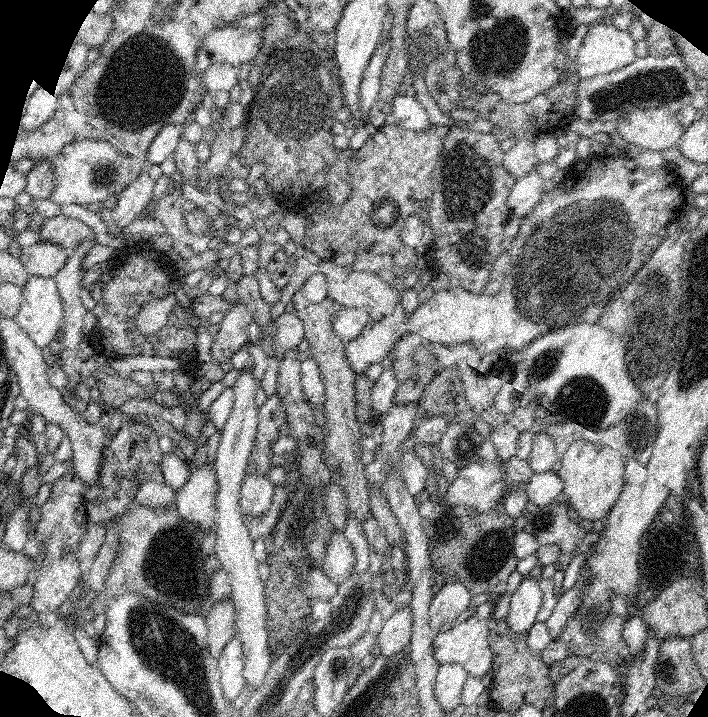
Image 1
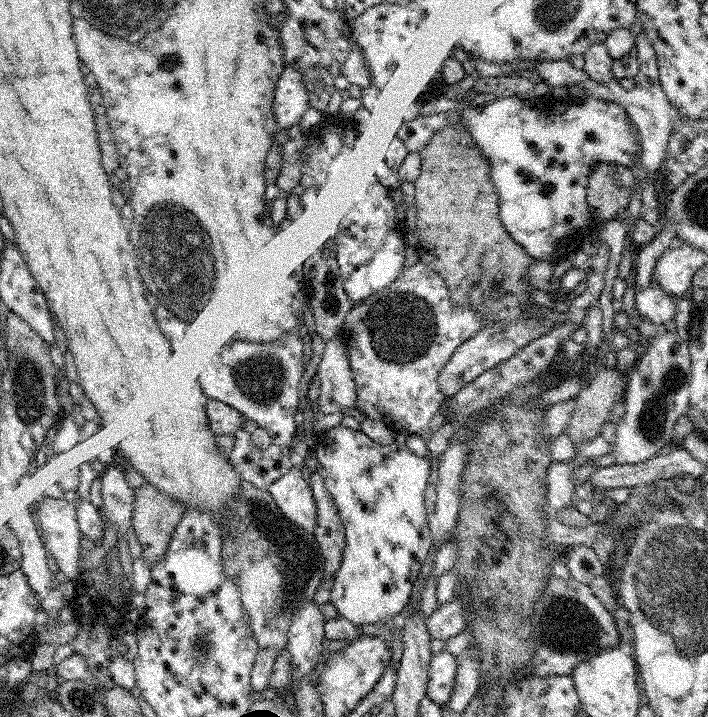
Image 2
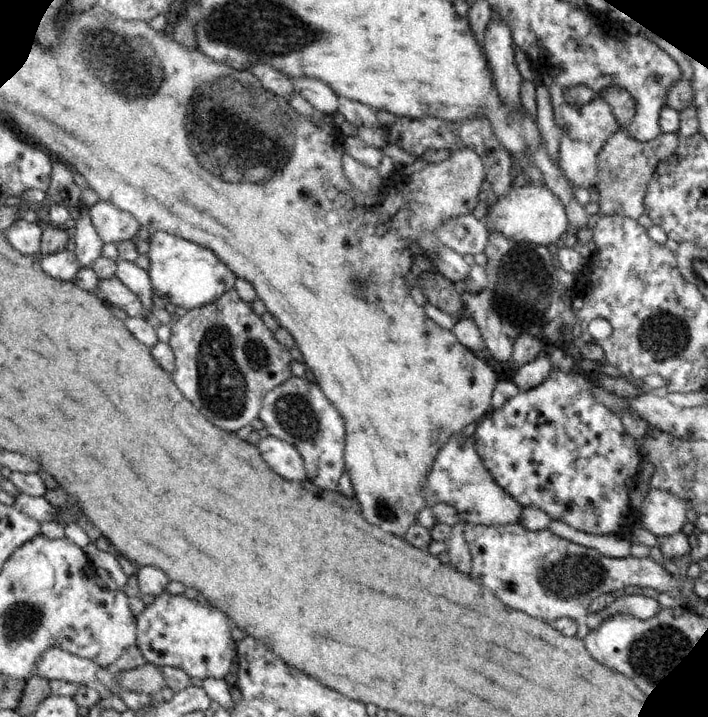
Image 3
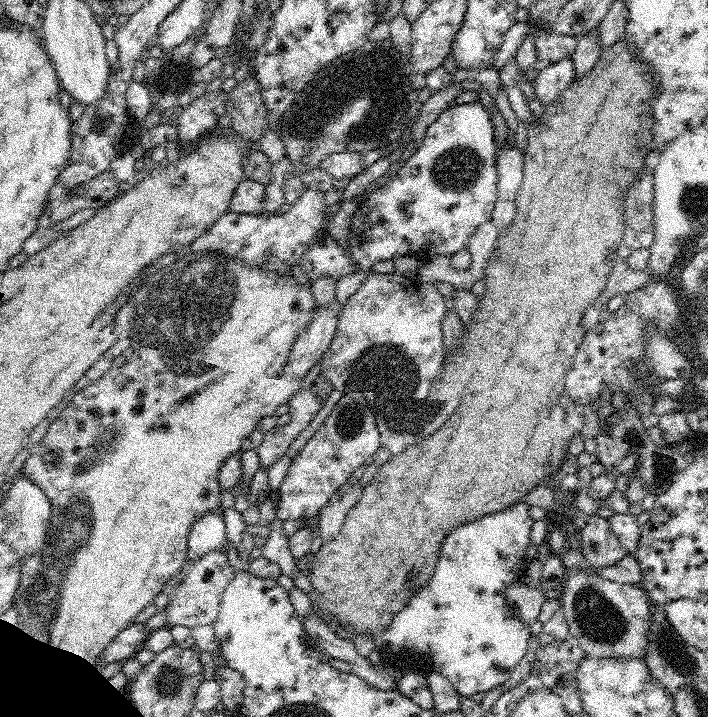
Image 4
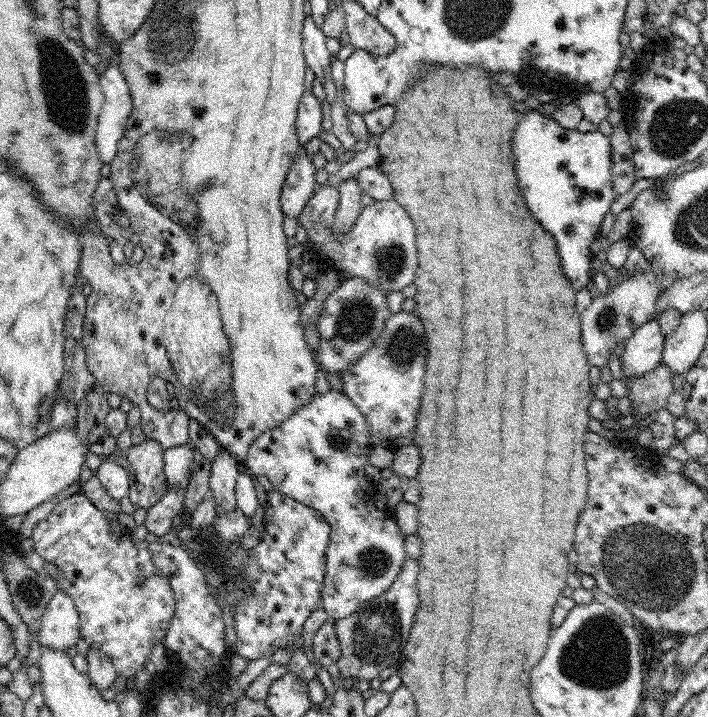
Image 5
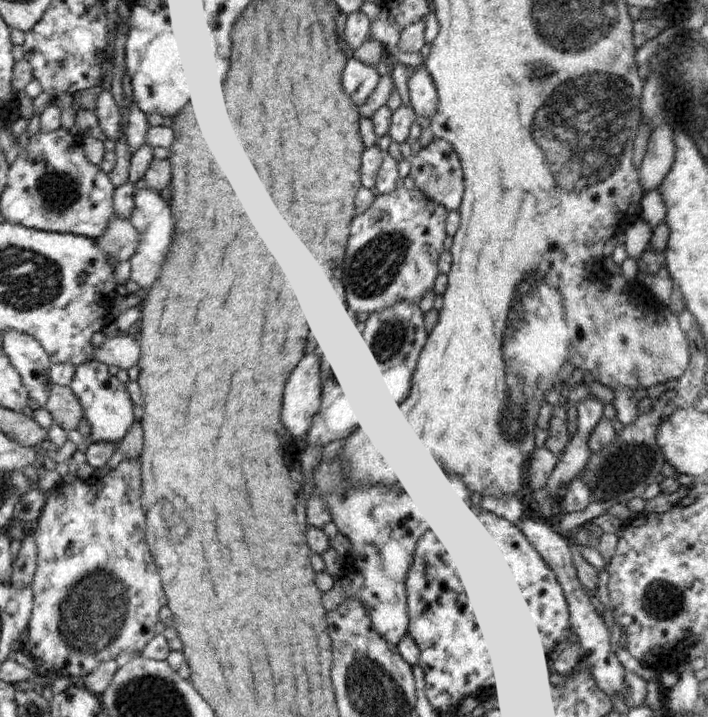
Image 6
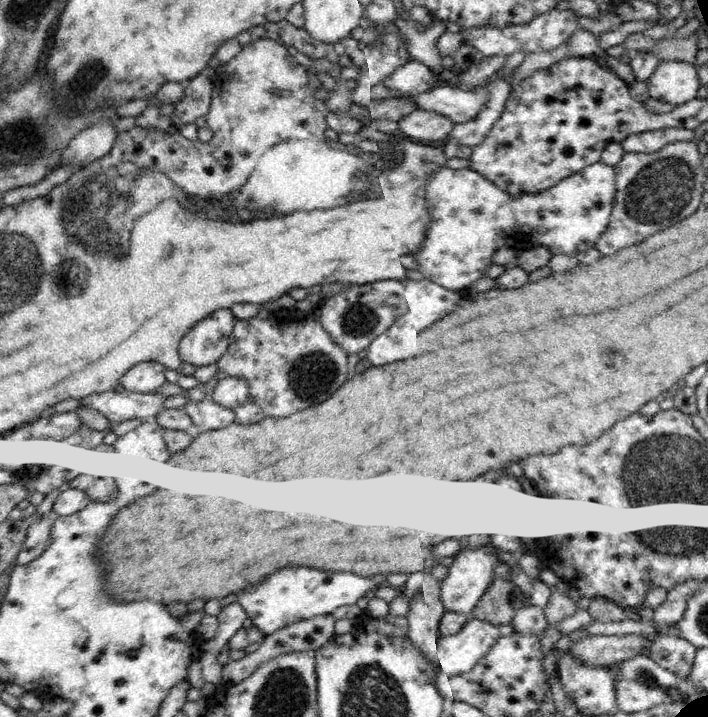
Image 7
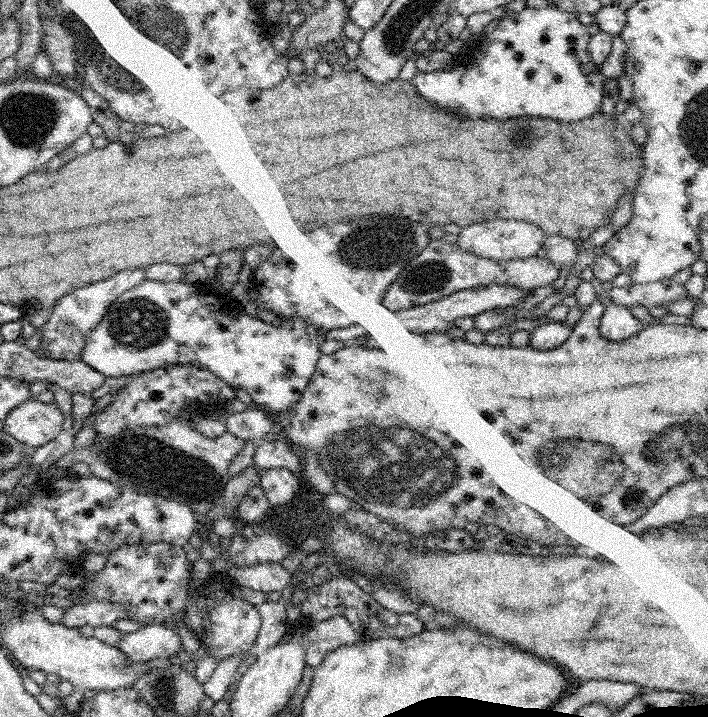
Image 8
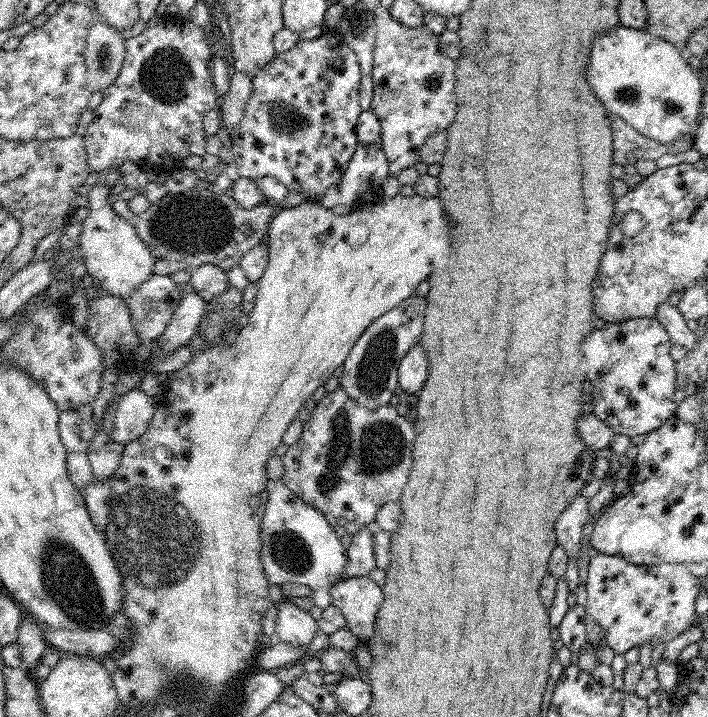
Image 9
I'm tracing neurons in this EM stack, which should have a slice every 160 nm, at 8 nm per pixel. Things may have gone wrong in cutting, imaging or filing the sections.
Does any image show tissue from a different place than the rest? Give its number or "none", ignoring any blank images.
1

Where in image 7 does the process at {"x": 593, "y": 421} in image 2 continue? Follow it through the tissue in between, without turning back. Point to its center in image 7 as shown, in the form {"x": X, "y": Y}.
{"x": 498, "y": 605}

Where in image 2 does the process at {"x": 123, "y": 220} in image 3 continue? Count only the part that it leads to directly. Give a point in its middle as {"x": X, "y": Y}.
{"x": 291, "y": 100}

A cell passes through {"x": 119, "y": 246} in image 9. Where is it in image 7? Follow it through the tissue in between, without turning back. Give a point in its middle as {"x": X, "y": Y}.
{"x": 335, "y": 0}

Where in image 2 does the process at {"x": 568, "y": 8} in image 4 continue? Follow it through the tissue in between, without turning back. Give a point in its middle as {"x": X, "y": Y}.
{"x": 411, "y": 675}

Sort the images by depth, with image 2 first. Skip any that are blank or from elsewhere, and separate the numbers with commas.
2, 4, 8, 5, 7, 6, 3, 9

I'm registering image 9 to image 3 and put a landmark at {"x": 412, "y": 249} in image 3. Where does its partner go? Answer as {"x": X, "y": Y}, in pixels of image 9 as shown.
{"x": 186, "y": 341}

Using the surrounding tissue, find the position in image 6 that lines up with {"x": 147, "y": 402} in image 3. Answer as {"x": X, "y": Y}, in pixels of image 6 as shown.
{"x": 315, "y": 228}

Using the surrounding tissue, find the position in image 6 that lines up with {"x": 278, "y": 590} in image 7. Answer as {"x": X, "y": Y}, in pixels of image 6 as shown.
{"x": 169, "y": 215}

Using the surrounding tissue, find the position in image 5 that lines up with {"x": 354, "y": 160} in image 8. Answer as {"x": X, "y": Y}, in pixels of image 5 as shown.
{"x": 493, "y": 369}

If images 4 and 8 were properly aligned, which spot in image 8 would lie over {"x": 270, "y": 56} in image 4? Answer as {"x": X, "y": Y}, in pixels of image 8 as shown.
{"x": 152, "y": 548}

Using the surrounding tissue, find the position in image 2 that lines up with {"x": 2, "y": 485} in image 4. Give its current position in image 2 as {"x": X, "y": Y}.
{"x": 86, "y": 18}

